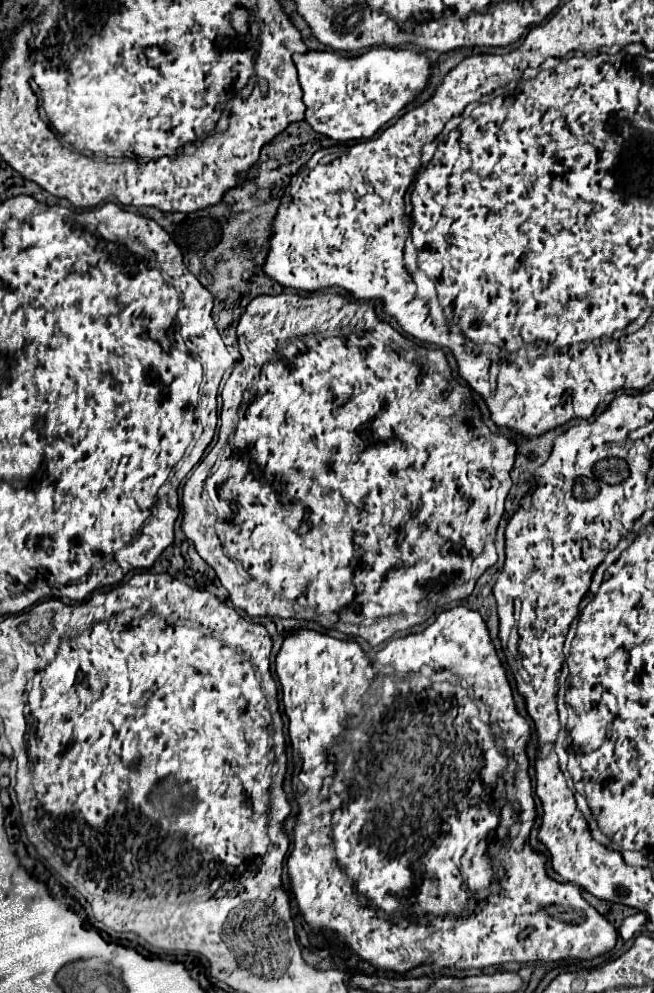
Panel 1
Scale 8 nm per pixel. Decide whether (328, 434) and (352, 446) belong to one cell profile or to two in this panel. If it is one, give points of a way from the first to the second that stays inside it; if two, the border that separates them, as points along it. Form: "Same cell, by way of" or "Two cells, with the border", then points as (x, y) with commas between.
Same cell, by way of (333, 435)

